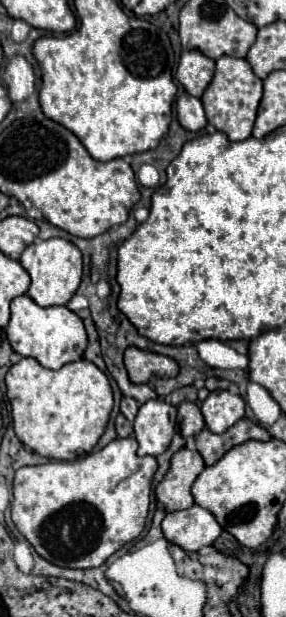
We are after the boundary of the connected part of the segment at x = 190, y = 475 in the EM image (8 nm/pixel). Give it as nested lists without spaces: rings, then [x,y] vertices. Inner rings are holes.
[[[181,448],[179,452],[175,452],[175,456],[171,458],[171,468],[167,476],[155,488],[157,500],[165,504],[169,512],[191,508],[195,504],[191,486],[203,468],[205,468],[205,462],[197,450]]]

